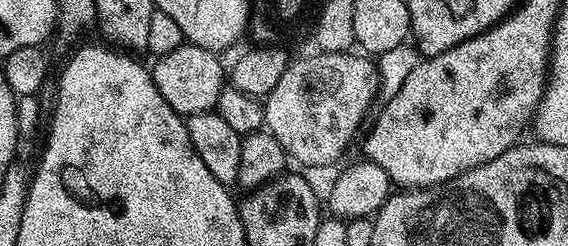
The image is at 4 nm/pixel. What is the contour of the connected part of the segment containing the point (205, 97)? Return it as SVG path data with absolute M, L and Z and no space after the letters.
M185 41L166 56L155 59L151 67L155 89L159 89L159 93L163 93L163 101L183 117L214 110L219 93L227 86L227 67L221 64L221 58L218 52Z

